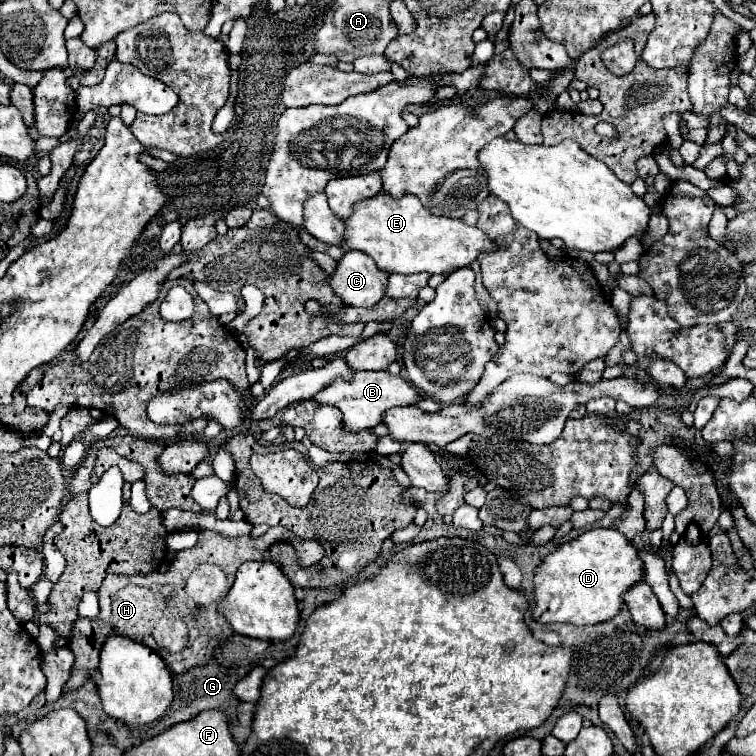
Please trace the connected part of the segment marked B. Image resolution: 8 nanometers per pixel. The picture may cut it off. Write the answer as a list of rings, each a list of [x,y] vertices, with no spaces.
[[[387,370],[381,372],[353,372],[351,380],[337,378],[333,384],[325,386],[313,396],[319,404],[331,404],[343,414],[343,428],[347,432],[367,430],[379,424],[379,416],[393,406],[411,406],[421,400],[419,392],[401,376],[391,376]]]

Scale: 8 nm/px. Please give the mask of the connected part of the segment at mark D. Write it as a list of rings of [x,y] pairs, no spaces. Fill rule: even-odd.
[[[593,528],[565,542],[549,554],[535,572],[535,610],[541,624],[571,622],[575,626],[599,624],[615,618],[623,608],[623,594],[645,576],[643,560],[633,542],[615,528]]]

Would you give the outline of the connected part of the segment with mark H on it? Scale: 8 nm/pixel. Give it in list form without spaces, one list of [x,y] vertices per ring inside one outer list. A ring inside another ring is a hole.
[[[277,525],[270,527],[262,536],[239,536],[225,538],[211,530],[199,532],[199,552],[197,544],[189,550],[177,552],[165,574],[133,574],[133,576],[117,576],[109,574],[99,588],[99,604],[101,612],[97,618],[79,618],[73,626],[73,648],[75,662],[71,668],[71,676],[63,686],[63,694],[75,692],[87,678],[91,678],[93,670],[99,668],[99,652],[109,636],[127,636],[151,650],[155,650],[169,666],[173,674],[183,674],[191,668],[207,664],[215,648],[219,648],[225,640],[229,640],[235,632],[227,618],[217,612],[219,602],[229,592],[235,580],[235,570],[245,560],[263,560],[265,551],[279,541],[288,541],[295,545],[298,563],[301,566],[312,566],[323,558],[323,548],[315,540],[297,540],[289,530]]]

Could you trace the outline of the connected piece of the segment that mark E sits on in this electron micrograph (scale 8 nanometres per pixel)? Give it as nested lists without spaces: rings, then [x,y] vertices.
[[[377,194],[371,200],[363,200],[363,204],[355,206],[355,216],[351,216],[351,220],[345,220],[347,224],[347,248],[351,250],[361,250],[367,256],[371,256],[375,260],[375,264],[379,266],[379,270],[383,272],[397,272],[397,274],[417,274],[417,272],[427,272],[427,274],[441,274],[441,276],[449,276],[451,272],[459,270],[459,268],[467,268],[471,266],[481,252],[493,252],[497,250],[497,244],[477,226],[469,226],[461,220],[453,220],[453,218],[439,218],[439,216],[431,216],[423,204],[419,202],[417,196],[403,196],[401,200],[391,200],[391,196],[387,194]]]

